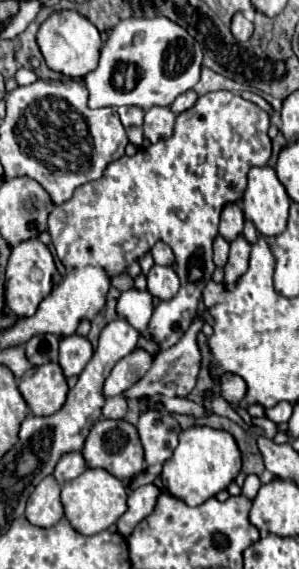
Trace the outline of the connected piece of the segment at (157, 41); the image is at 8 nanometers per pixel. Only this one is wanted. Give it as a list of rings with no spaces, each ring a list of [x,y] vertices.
[[[165,16],[121,20],[103,44],[99,66],[83,78],[89,90],[89,106],[139,106],[143,110],[171,106],[179,94],[199,82],[201,58],[199,42]]]

